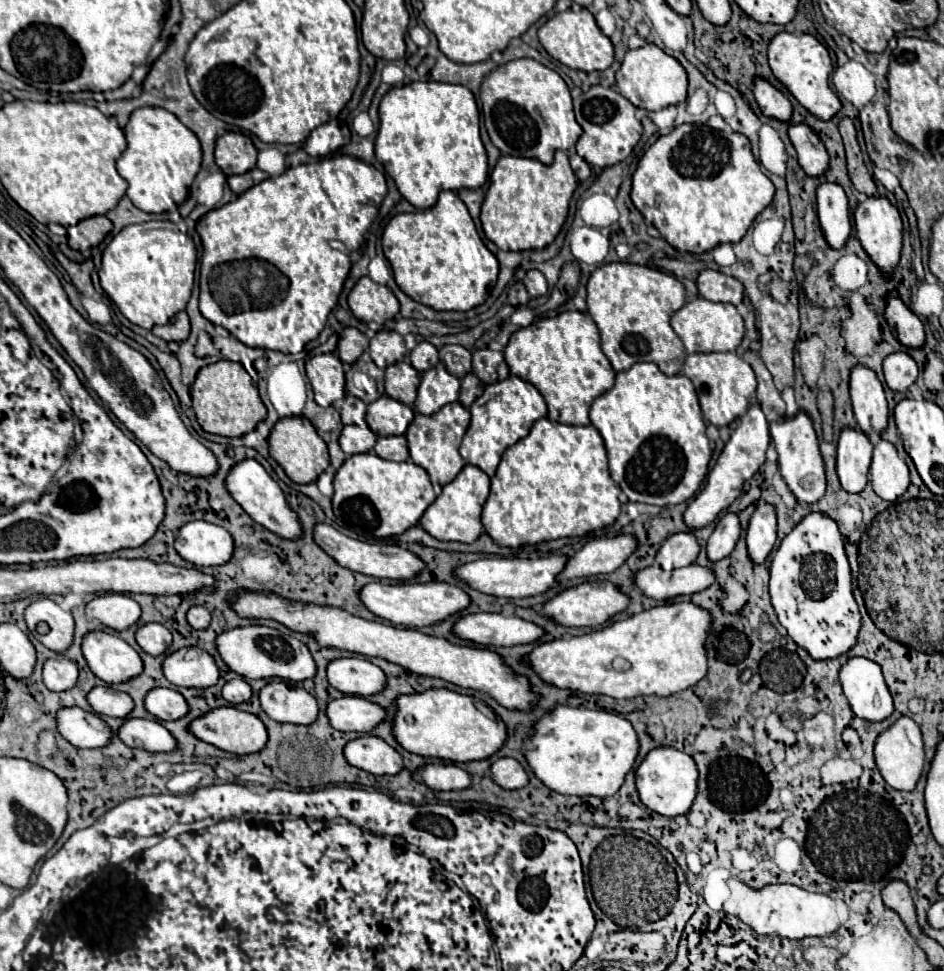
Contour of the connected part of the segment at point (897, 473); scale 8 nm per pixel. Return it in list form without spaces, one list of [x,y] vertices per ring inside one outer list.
[[[879,440],[873,450],[871,486],[875,494],[887,502],[895,502],[909,486],[909,468],[897,454],[895,446],[887,440]]]

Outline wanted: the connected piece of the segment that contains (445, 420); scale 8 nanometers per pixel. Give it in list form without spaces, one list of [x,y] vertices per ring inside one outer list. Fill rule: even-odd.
[[[453,402],[453,404],[447,404],[445,408],[441,408],[439,412],[431,414],[431,416],[415,414],[413,422],[409,424],[409,428],[405,432],[405,438],[409,442],[411,460],[417,466],[427,470],[427,474],[429,474],[429,478],[431,478],[431,482],[437,490],[443,488],[445,484],[449,484],[465,466],[465,460],[459,454],[459,446],[461,446],[461,440],[467,432],[469,420],[471,420],[469,410],[463,408],[459,402]]]

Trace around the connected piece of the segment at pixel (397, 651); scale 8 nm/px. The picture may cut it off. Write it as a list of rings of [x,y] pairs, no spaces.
[[[241,592],[241,596],[233,600],[233,608],[237,608],[237,614],[245,618],[271,618],[295,632],[313,634],[321,646],[333,646],[363,656],[379,656],[393,664],[401,664],[411,672],[441,678],[461,688],[473,688],[485,692],[509,710],[529,710],[529,706],[537,700],[537,696],[531,692],[527,678],[513,674],[511,668],[505,666],[501,656],[497,656],[491,650],[457,646],[447,642],[445,638],[427,636],[417,630],[369,622],[359,616],[349,616],[339,608],[321,608],[321,606],[299,604],[299,602],[293,604],[277,594],[267,594],[267,592]]]

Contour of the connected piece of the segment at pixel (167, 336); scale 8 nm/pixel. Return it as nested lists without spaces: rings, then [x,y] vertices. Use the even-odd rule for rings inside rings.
[[[179,312],[179,314],[175,314],[175,316],[171,318],[171,322],[163,324],[163,326],[155,326],[151,332],[153,332],[155,336],[167,340],[167,342],[169,342],[169,340],[183,342],[183,340],[187,340],[189,330],[191,330],[191,326],[189,326],[189,316],[187,316],[187,312]]]

